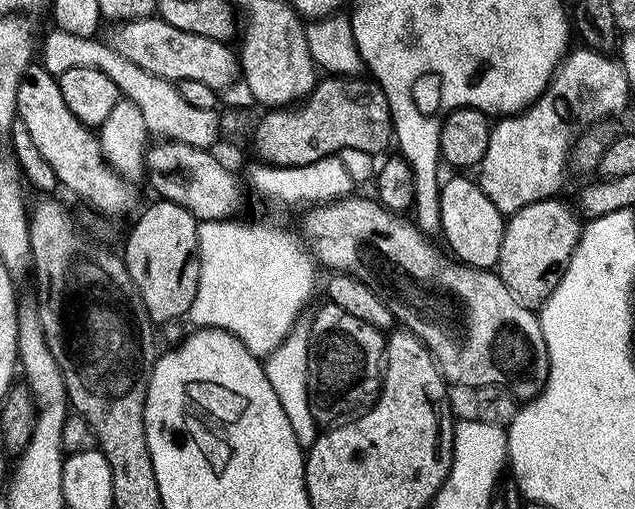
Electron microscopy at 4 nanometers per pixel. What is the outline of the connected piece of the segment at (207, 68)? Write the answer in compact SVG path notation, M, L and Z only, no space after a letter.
M160 18L113 22L108 27L109 33L103 36L104 42L123 54L123 58L135 62L135 66L143 66L143 70L159 78L174 82L203 82L203 86L218 94L238 83L239 56L234 49L233 52L229 49L226 41L203 38L203 34L187 34L187 30L175 30L175 26L167 26L167 22Z

